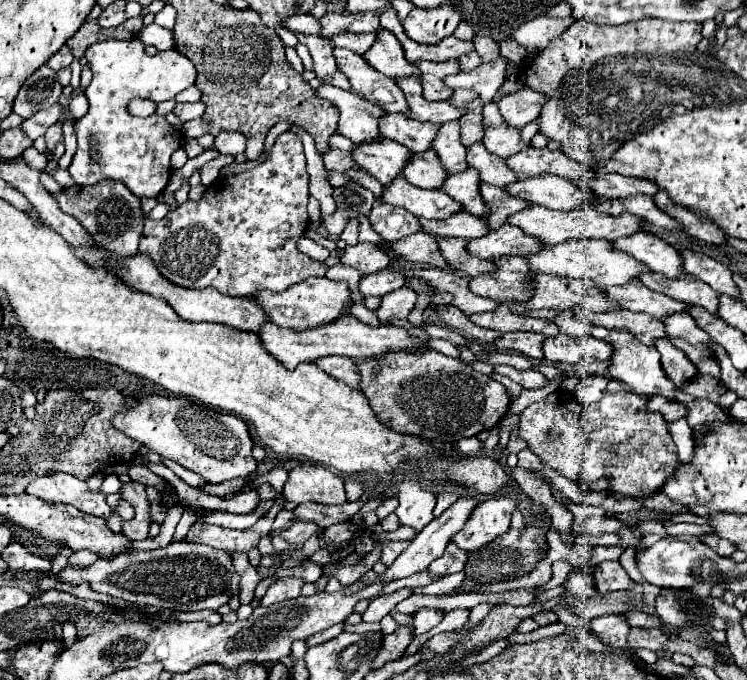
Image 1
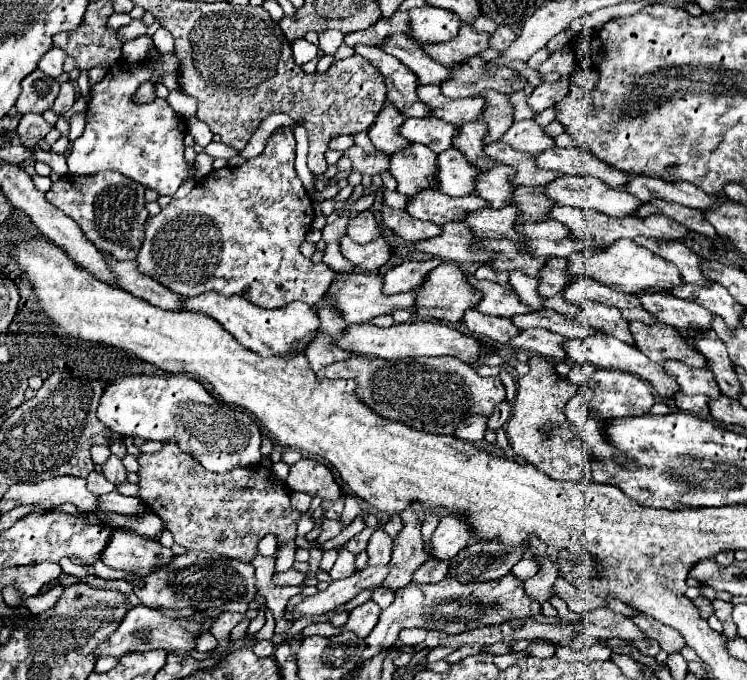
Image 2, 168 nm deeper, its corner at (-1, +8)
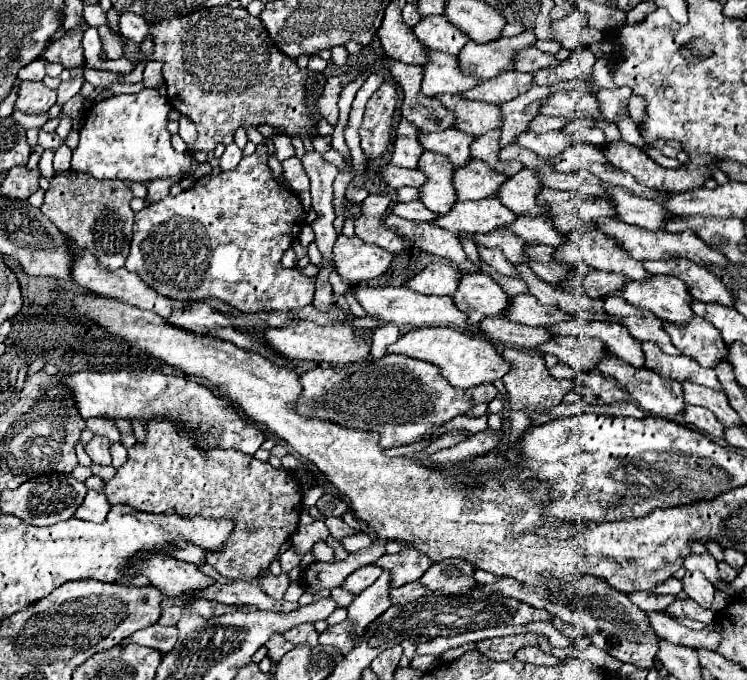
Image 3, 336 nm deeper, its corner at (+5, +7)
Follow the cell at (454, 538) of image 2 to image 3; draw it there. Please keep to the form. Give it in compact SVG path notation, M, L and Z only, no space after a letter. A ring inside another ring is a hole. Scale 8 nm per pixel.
M413 546L403 548L397 554L385 554L375 562L379 568L391 572L391 588L415 582L431 566L431 560L417 552Z

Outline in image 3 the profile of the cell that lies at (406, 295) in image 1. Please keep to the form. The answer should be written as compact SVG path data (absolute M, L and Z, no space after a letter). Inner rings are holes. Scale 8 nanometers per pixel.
M463 274L459 290L453 294L455 304L467 312L469 324L477 326L485 318L505 316L511 296L489 274Z

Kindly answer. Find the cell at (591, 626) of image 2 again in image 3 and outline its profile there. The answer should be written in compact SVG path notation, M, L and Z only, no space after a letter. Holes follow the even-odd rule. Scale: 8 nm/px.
M513 634L513 636L499 636L499 638L479 640L477 648L487 658L507 660L507 658L515 656L515 652L521 646L533 646L533 644L537 644L537 634Z

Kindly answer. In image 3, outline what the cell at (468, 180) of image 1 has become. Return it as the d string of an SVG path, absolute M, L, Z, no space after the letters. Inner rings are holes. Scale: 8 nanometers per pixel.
M521 170L519 174L511 176L511 180L507 180L501 188L497 198L507 204L507 208L511 208L513 212L521 214L521 216L547 216L547 212L543 212L543 208L539 208L537 204L537 194L541 188L541 180L539 174L535 170Z

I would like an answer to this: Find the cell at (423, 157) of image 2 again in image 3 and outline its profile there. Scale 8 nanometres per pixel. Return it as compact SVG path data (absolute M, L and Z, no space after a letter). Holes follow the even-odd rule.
M425 152L419 160L419 170L423 170L427 174L425 186L419 188L421 202L431 212L437 212L437 214L449 212L457 202L455 186L451 184L455 166L443 154Z

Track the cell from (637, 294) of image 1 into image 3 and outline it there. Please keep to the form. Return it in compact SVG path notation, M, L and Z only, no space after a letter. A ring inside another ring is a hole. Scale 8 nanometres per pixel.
M693 316L693 320L683 328L665 324L665 332L671 336L675 348L699 362L703 368L715 368L719 360L727 360L729 348L723 344L717 328L699 316Z

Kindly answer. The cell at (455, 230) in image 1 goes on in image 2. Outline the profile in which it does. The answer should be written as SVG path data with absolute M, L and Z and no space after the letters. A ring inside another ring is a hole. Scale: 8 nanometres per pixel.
M509 205L505 209L485 209L477 211L477 215L469 215L469 219L463 219L467 227L479 237L487 239L515 239L519 241L521 235L513 229L515 219L519 211L515 205Z

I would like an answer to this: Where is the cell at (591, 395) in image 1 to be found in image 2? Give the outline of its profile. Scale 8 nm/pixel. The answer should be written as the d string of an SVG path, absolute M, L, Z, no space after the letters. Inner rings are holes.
M573 365L571 371L569 371L569 375L567 375L567 379L571 383L575 383L577 387L581 387L581 383L585 383L587 375L591 375L593 371L595 371L593 365Z

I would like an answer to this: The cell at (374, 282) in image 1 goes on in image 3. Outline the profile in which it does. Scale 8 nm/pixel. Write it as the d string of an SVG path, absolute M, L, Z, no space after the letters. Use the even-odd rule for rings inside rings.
M431 264L421 274L411 278L407 286L419 294L451 296L455 294L461 280L461 272L449 264Z

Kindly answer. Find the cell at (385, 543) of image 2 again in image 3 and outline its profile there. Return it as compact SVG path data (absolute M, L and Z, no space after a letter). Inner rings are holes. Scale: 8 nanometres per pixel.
M369 564L365 568L359 568L355 570L351 576L347 576L347 580L341 584L341 588L349 590L353 596L361 594L365 588L369 588L379 576L381 576L383 570L379 570L375 564Z

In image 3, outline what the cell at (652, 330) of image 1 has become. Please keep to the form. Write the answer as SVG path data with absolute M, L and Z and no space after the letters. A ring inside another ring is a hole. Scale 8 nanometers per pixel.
M651 342L643 344L643 352L647 358L647 368L651 368L651 370L655 370L655 372L659 372L671 380L677 380L677 382L695 382L695 384L723 392L723 386L719 384L715 370L699 368L699 364L695 364L695 360L691 360L683 354L681 356L663 354Z

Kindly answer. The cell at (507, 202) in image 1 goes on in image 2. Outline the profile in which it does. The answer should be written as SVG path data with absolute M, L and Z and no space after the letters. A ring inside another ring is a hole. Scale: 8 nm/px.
M519 185L513 191L513 205L521 211L521 215L517 217L519 223L527 223L527 221L543 221L547 211L553 207L553 201L543 193L541 187Z

